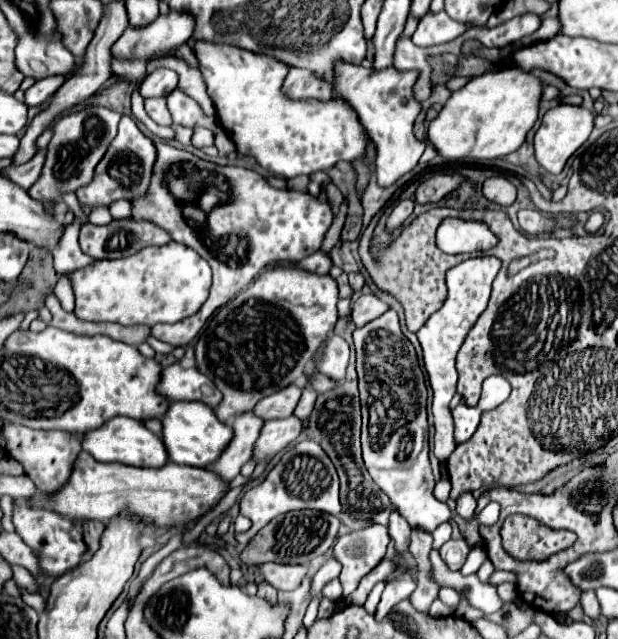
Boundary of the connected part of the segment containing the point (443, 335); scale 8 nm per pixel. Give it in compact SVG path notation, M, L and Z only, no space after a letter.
M474 257L468 259L456 267L452 267L446 273L446 285L448 285L448 299L446 303L430 315L426 325L418 331L418 341L424 351L424 367L428 371L428 379L434 391L434 401L432 401L432 413L434 413L434 455L438 461L446 461L448 453L456 447L454 441L454 425L452 425L452 415L450 415L450 399L456 393L456 353L462 347L462 341L466 333L472 329L476 323L476 317L486 309L488 299L490 299L490 289L492 281L500 271L500 261L496 257Z

